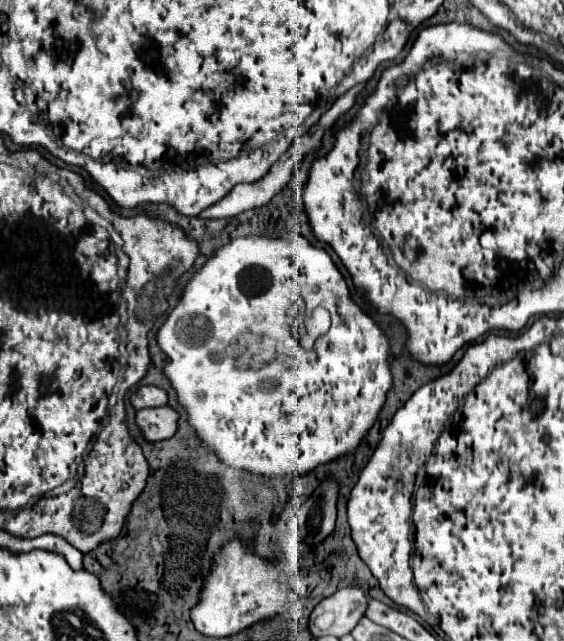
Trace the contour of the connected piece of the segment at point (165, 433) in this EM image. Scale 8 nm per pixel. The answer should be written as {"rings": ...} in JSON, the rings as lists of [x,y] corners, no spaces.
{"rings":[[[169,405],[141,409],[137,413],[137,425],[141,427],[145,439],[149,441],[161,441],[173,437],[177,431],[177,421],[179,421],[179,413]]]}

